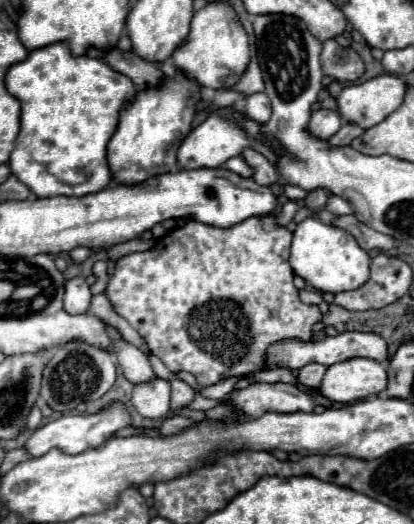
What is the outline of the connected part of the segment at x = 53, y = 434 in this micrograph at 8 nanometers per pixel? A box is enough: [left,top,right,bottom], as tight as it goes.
[24,403,130,457]

